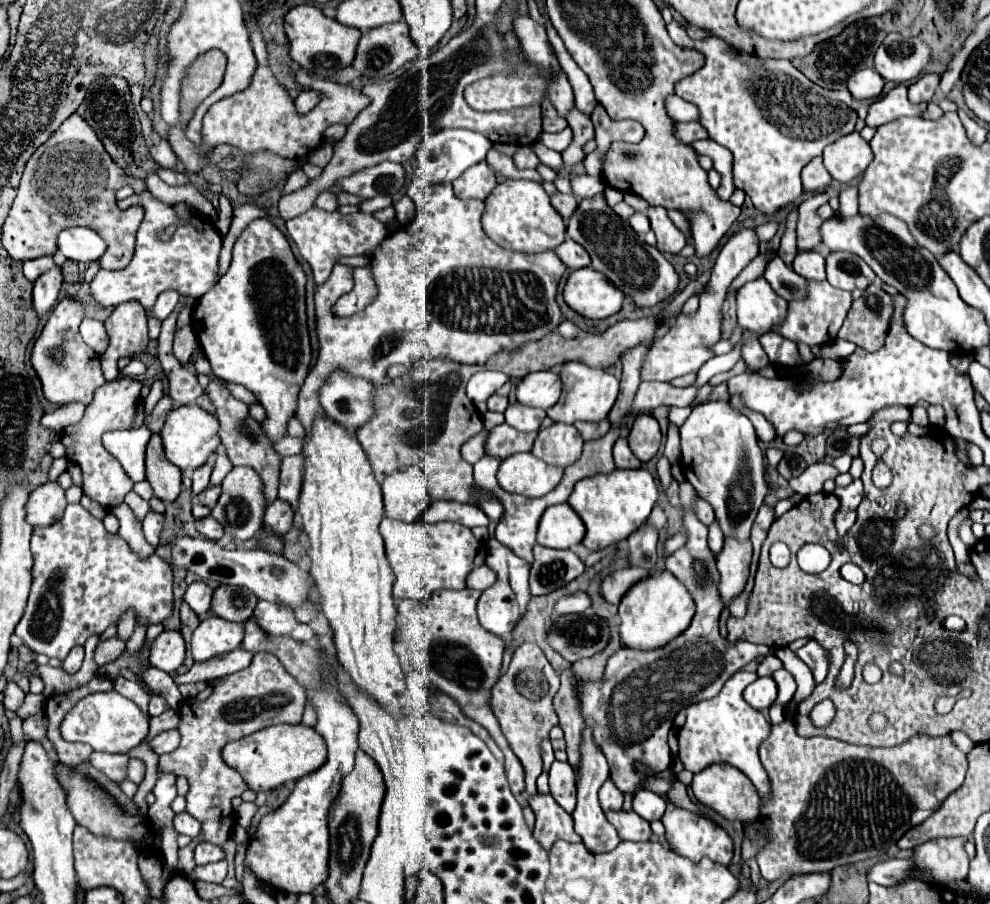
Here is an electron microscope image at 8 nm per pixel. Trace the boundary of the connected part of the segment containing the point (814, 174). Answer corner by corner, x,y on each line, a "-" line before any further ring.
815,157
813,161
809,161
803,167
801,179
803,179
803,189
805,191
819,191
819,189
825,189
831,183
831,175
825,169
821,157

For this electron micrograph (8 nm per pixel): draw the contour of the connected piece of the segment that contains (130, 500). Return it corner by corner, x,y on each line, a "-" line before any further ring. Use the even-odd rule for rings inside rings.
131,491
131,493
125,497
125,503
135,511
135,515
137,515
139,519
143,519
145,513
147,513
147,509
149,509
149,503
147,503
143,497
139,497
135,491

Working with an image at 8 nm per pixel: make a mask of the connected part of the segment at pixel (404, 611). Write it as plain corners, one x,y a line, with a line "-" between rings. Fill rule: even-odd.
463,589
463,591
437,591
427,601
409,601
401,599
399,603
399,617
401,621
409,625
423,625
427,623
427,637
431,637
431,647
427,651
427,665
429,665
429,679
433,685
437,685
441,691
445,691
449,697
453,697
465,711
467,717
473,717
477,723
481,723
489,735
495,739
499,749
505,755
505,771
511,785
513,795
519,795
525,789
525,771
521,761
511,751
505,735
501,733
501,727
489,707
489,691
499,679
501,669
501,657
505,643
501,637
485,631
475,613
475,605
479,599
479,591

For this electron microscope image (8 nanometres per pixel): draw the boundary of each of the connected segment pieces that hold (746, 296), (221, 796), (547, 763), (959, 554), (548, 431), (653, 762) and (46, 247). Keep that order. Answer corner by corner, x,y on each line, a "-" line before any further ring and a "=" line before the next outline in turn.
763,277
745,283
737,291
737,321
743,329
767,333
775,323
783,321
785,313
787,301
777,297
=
257,653
253,655
253,661
249,669
237,671
233,675
227,675
221,679
219,685
213,687
213,693
203,701
191,701
185,699
179,715
179,731
181,731
181,745
171,751
169,755
161,755
157,763
157,773
173,773
183,775
189,781
187,791
187,813
191,813
203,827
201,839
193,839
191,845
185,849
179,849
179,871
191,877
191,871
195,867
193,861
193,849
199,841
209,841
215,845
223,845
229,835
235,821
231,799
241,795
247,785
239,777
235,769
229,769
223,763
221,749
237,741
245,735
251,735
263,727
277,725
277,723
301,723
303,707
307,701
307,691
291,677
281,661
273,657
271,653
=
541,739
541,759
543,759
543,771
547,773
549,767
551,767
551,763
555,761
551,739
=
961,509
961,511
951,519
951,523
949,523
949,541
951,541
951,545
953,545
953,551
955,551
955,559
959,570
962,570
964,565
970,561
969,547
967,547
965,543
961,543
959,537
957,537
957,527
959,527
959,523
963,523
965,515
967,515
967,509
=
553,423
539,431
531,453
549,465
569,467
581,457
583,437
573,425
=
683,481
679,485
679,499
683,505
683,533
687,537
687,543
681,549
677,549
673,555
669,555
665,559
665,563
667,563
667,569
689,589
689,593
695,599
697,613
695,613
689,629
685,629
685,633
681,633
681,637
675,637
673,641
669,641
669,645
665,645
661,649
653,649
653,651
637,651
637,649
629,649
629,647
621,645
615,653
609,655
607,665
605,665
605,673
601,679
575,683
581,717
583,717
585,725
591,727
593,743
607,757
607,763
611,769
611,779
615,781
617,789
623,793
629,793
629,791
633,793
641,785
641,781
645,779
645,775
641,775
633,769
635,761
643,761
645,765
653,767
655,771
663,771
671,765
671,751
667,745
667,735
669,735
669,729
673,725
675,715
681,709
691,705
691,701
697,703
701,699
715,697
721,691
723,683
735,671
739,671
741,667
751,663
755,657
765,657
771,652
771,649
766,645
747,643
747,641
731,643
719,635
719,629
717,629
717,613
721,609
721,597
717,593
719,573
715,569
715,559
707,547
707,527
697,519
695,509
693,509
693,505
697,501
697,491
693,489
693,485
689,485
689,481
=
71,115
49,137
49,141
45,141
27,161
17,197
13,201
13,207
9,211
9,217
5,219
3,233
1,233
1,241
5,245
5,251
9,253
9,257
13,257
17,261
29,261
29,259
53,255
53,253
57,253
57,233
61,233
65,227
86,226
95,230
107,243
105,255
97,261
99,267
111,269
111,271
127,267
133,257
135,231
137,231
137,225
141,223
143,211
139,207
119,211
119,207
115,205
115,193
123,185
131,185
135,193
142,193
146,190
143,179
135,179
135,177
125,175
125,171
109,157
109,153
105,151
105,147
97,139
95,131
85,121
81,121
79,115

